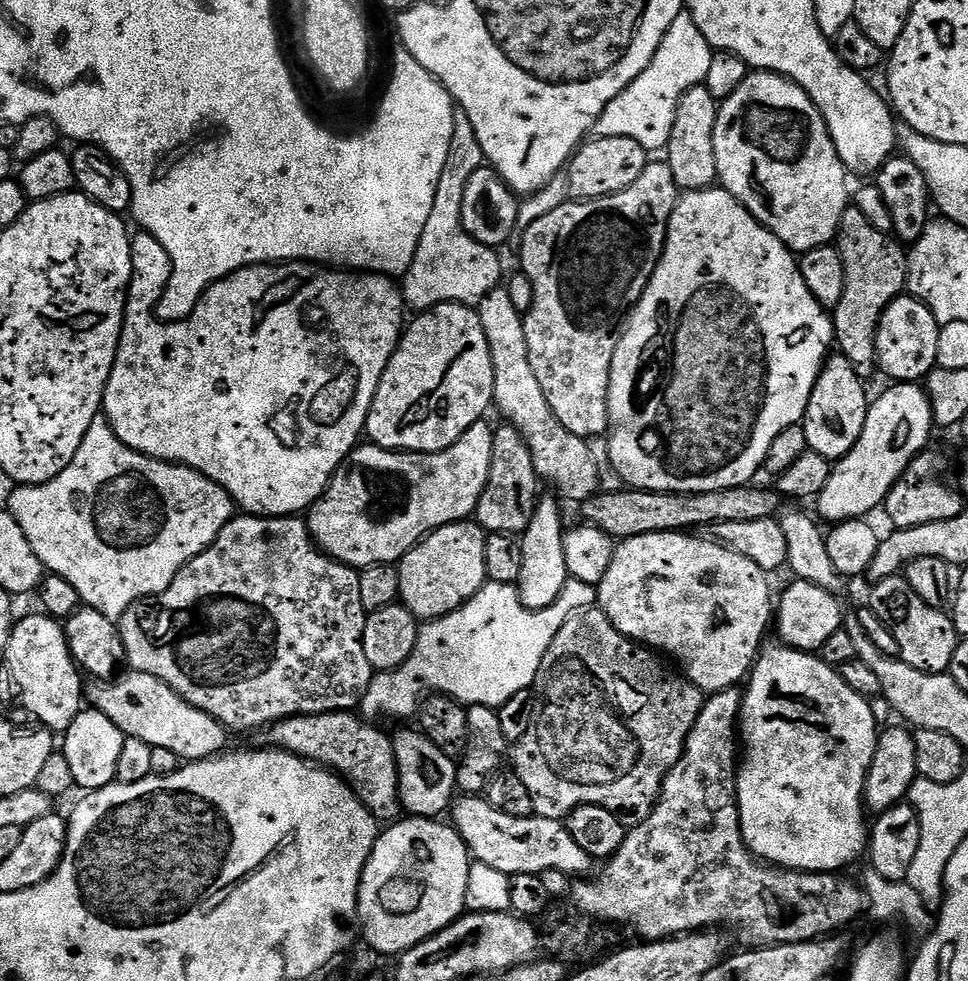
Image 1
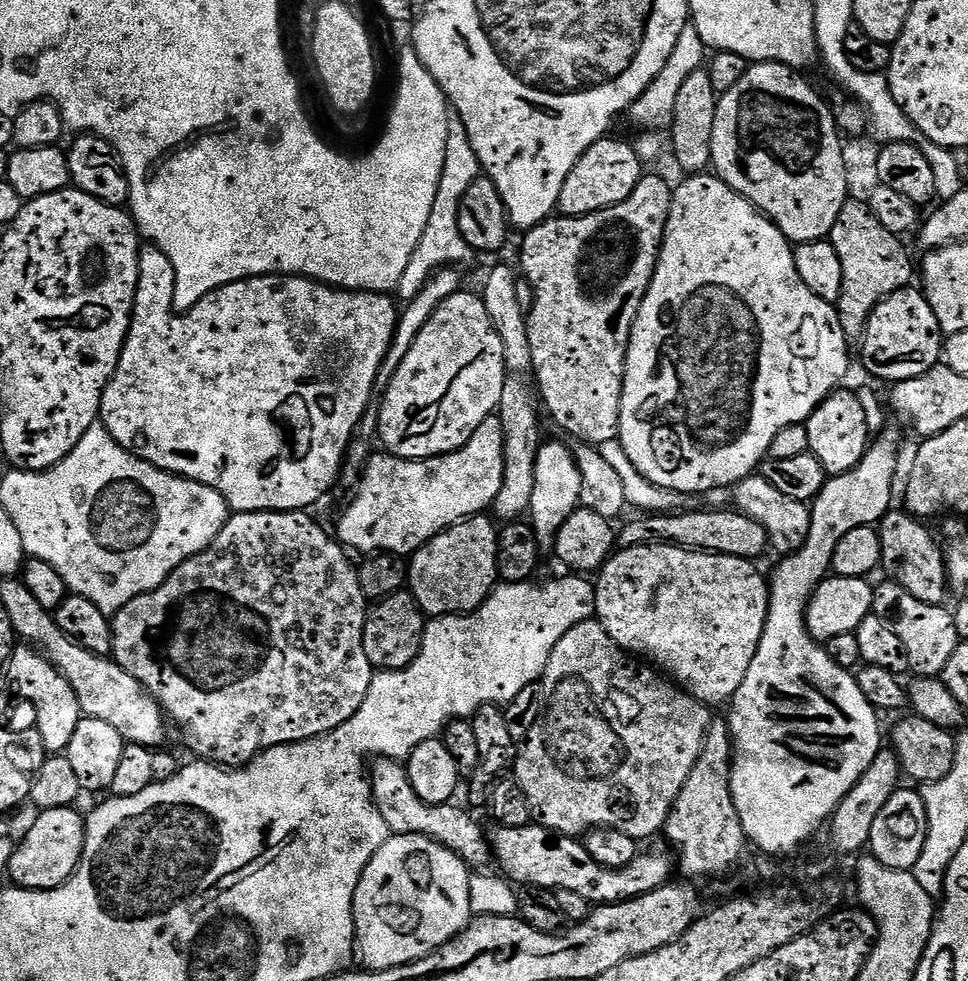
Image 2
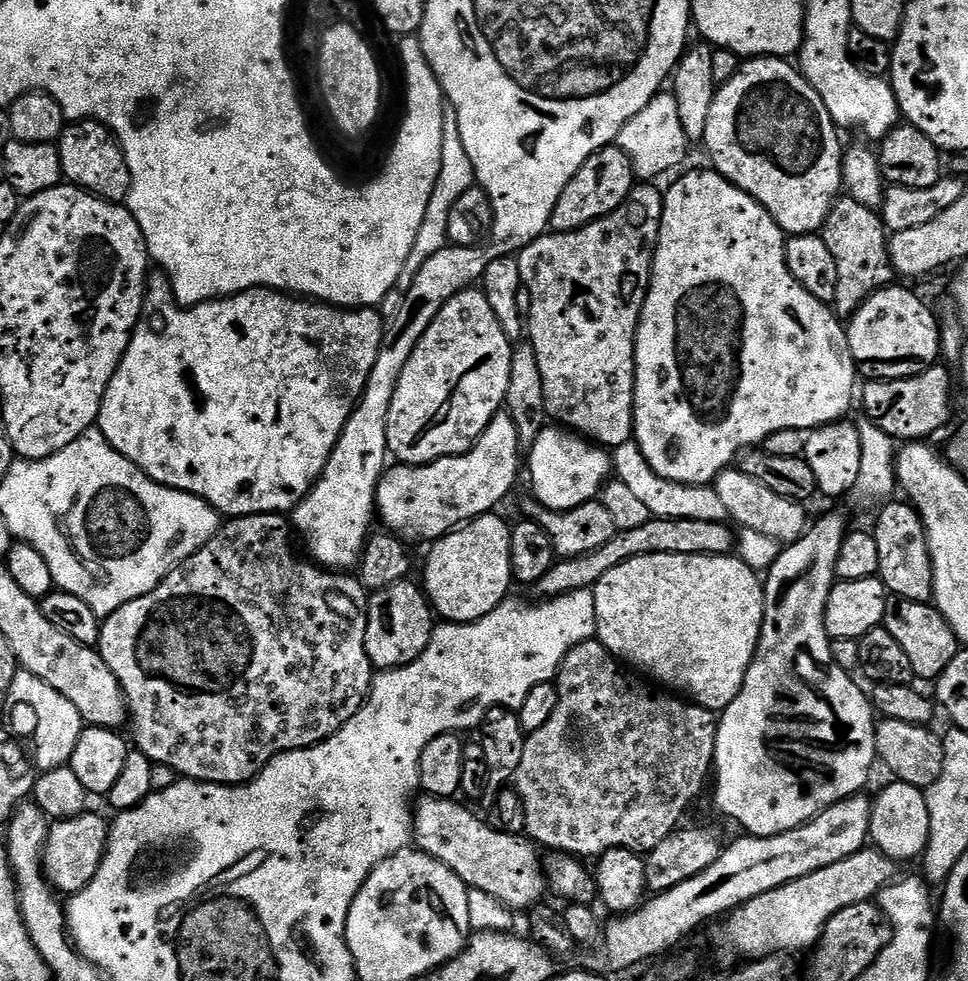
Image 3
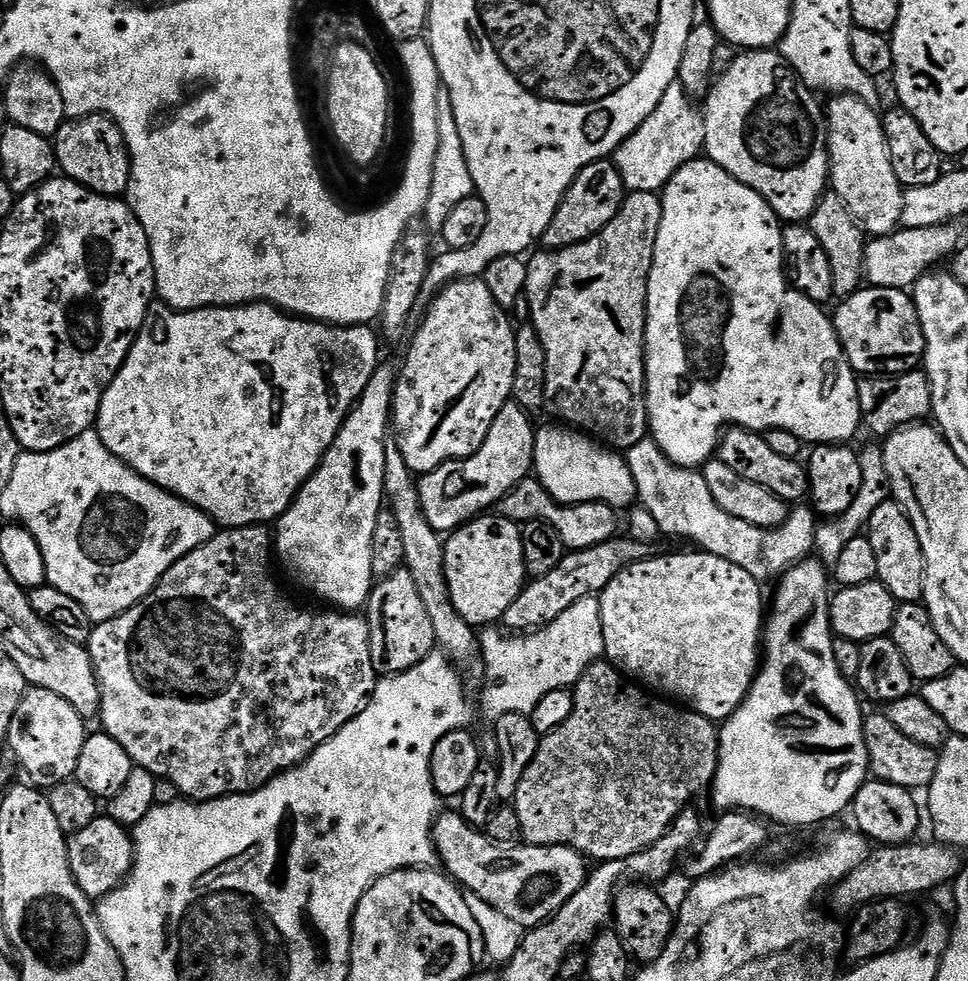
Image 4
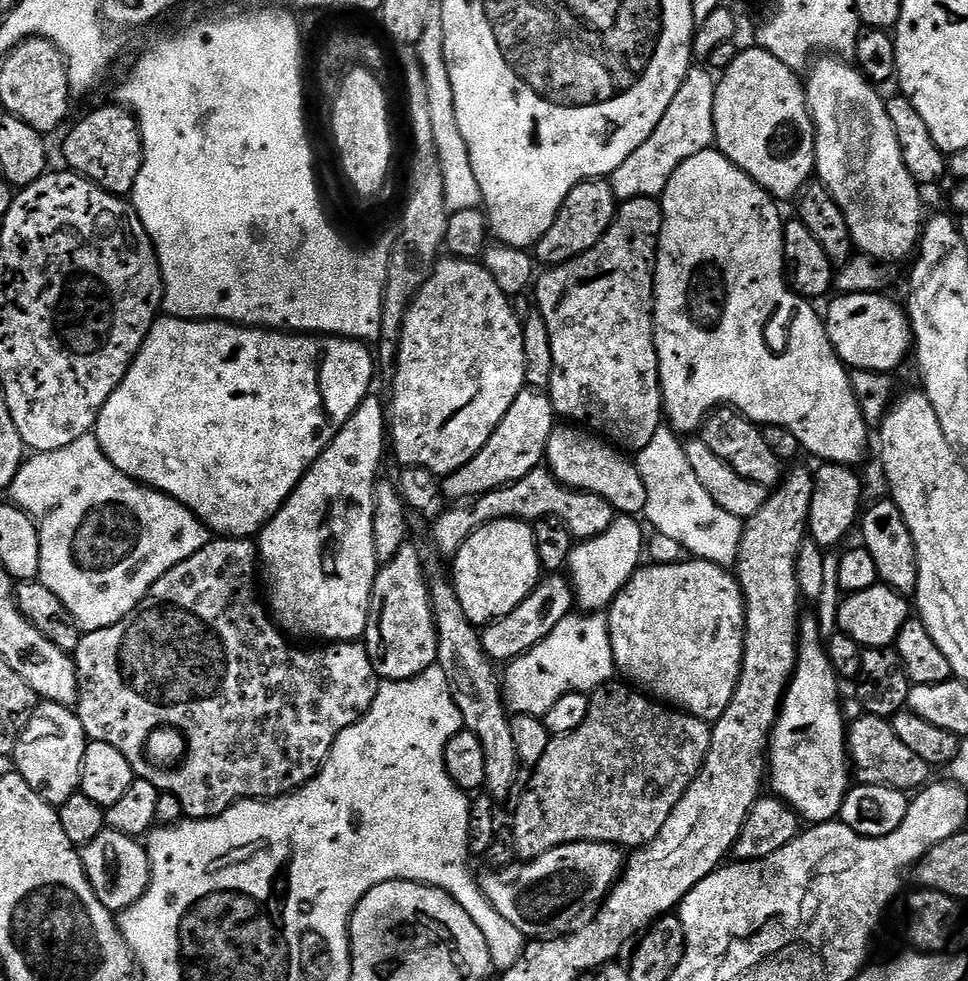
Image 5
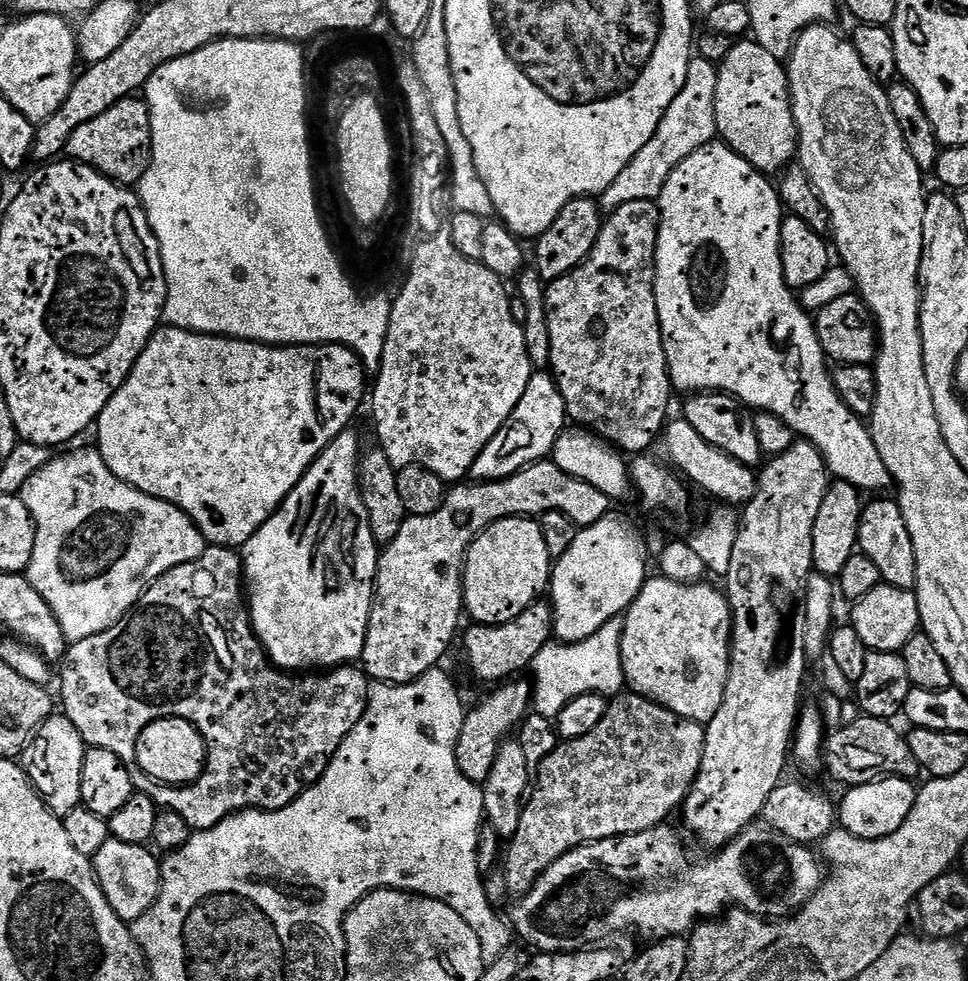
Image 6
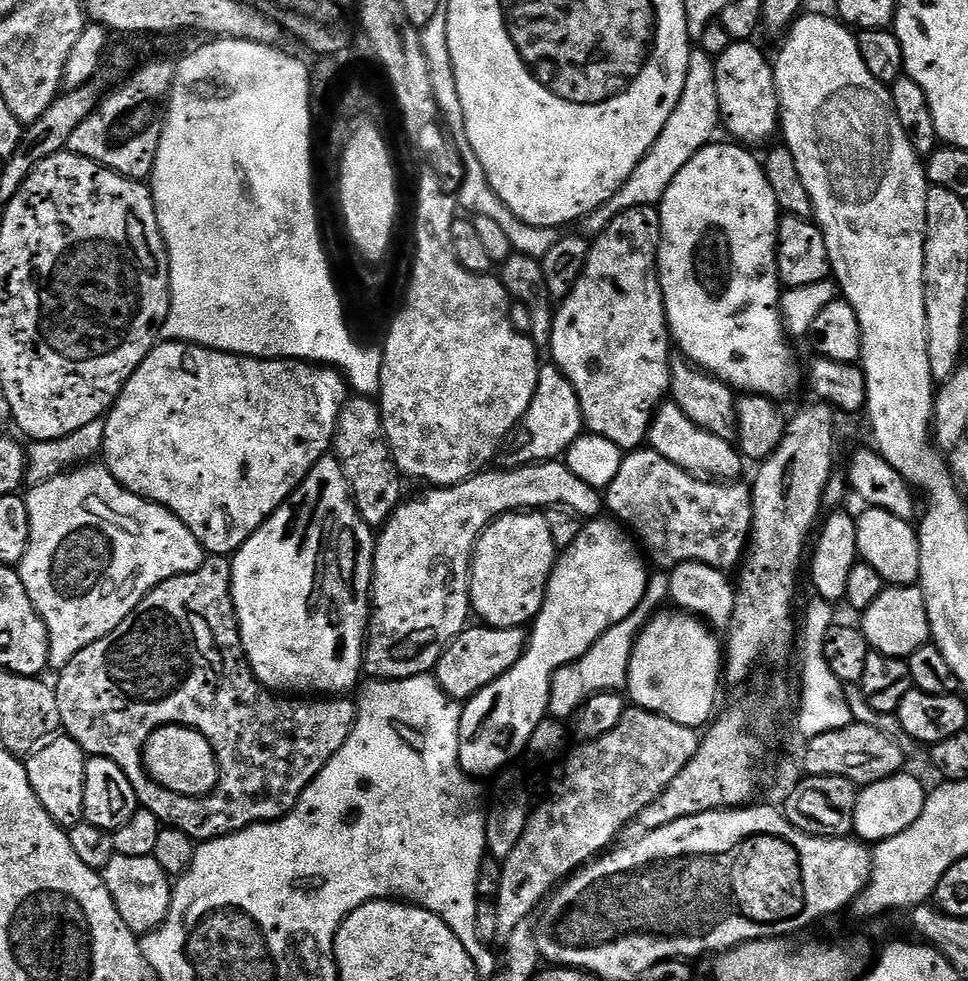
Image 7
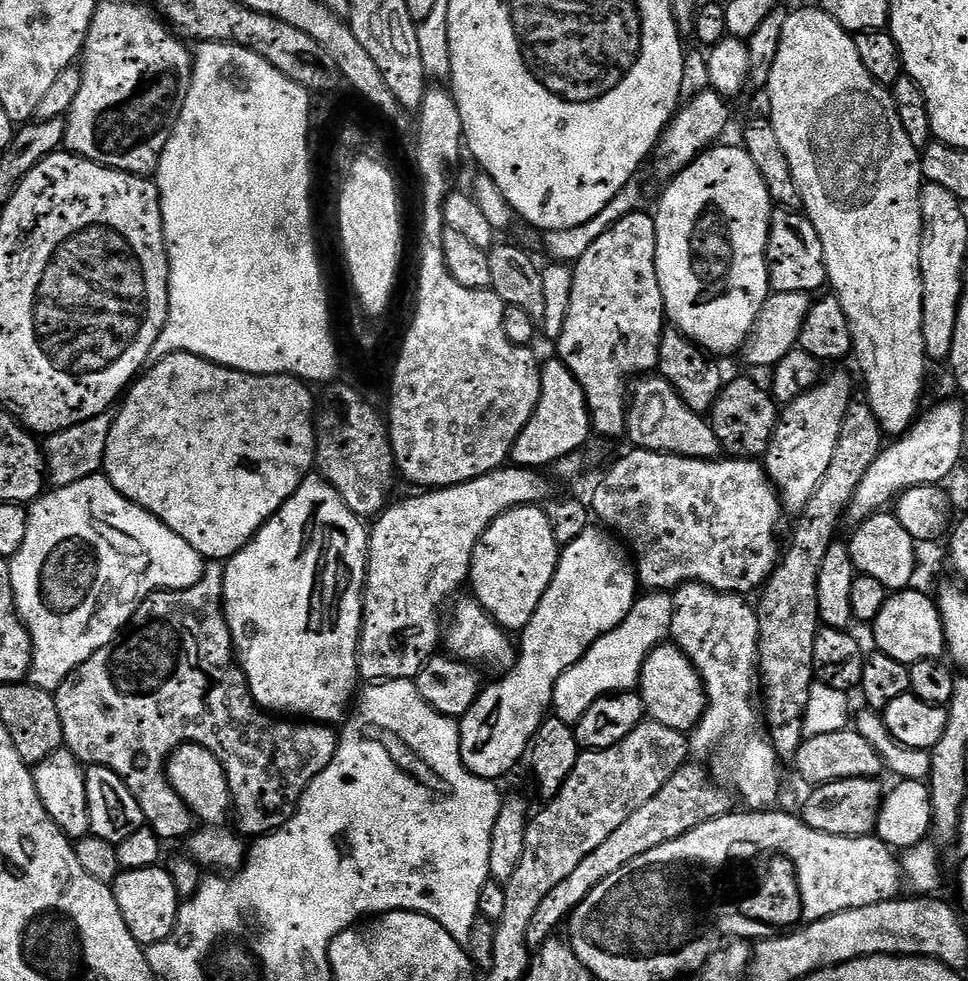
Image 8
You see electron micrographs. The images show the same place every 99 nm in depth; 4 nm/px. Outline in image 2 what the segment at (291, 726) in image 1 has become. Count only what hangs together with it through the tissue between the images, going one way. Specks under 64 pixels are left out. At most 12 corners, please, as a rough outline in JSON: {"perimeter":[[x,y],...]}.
{"perimeter":[[376,758],[372,796],[389,833],[418,834],[469,866],[493,859],[489,837],[455,803],[418,798],[407,767]]}

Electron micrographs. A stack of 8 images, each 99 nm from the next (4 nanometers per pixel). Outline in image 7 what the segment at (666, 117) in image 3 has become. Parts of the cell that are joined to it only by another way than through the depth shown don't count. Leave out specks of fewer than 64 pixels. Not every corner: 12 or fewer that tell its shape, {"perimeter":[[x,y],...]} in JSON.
{"perimeter":[[694,50],[682,98],[585,233],[659,205],[721,127],[716,61]]}

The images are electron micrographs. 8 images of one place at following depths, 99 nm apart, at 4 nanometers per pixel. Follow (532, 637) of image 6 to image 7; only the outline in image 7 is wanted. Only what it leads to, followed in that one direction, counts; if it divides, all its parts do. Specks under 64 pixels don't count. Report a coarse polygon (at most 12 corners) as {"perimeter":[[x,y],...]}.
{"perimeter":[[469,626],[436,663],[438,686],[467,702],[506,674],[524,628]]}

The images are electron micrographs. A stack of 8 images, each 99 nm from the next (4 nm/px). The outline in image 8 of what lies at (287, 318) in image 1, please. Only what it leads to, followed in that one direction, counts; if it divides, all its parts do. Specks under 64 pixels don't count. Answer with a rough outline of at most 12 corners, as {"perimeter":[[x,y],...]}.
{"perimeter":[[189,352],[127,389],[103,475],[227,562],[316,463],[318,400]]}

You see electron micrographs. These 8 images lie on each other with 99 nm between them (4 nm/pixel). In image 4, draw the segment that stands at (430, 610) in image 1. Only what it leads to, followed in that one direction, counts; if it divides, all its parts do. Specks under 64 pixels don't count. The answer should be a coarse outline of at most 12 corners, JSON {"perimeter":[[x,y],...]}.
{"perimeter":[[481,514],[444,541],[454,610],[503,621],[524,589],[521,525]]}

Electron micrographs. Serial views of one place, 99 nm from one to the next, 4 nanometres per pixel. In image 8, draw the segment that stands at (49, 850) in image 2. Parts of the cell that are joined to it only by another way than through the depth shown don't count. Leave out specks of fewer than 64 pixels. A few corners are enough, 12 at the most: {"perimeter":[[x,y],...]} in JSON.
{"perimeter":[[167,867],[125,868],[110,887],[141,946],[170,938],[182,898]]}

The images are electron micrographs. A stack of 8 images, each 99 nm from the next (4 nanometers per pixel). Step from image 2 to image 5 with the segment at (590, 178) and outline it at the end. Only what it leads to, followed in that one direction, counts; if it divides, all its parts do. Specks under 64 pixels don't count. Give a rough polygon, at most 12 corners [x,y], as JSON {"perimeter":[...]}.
{"perimeter":[[611,179],[566,194],[535,263],[565,264],[594,250],[618,201]]}

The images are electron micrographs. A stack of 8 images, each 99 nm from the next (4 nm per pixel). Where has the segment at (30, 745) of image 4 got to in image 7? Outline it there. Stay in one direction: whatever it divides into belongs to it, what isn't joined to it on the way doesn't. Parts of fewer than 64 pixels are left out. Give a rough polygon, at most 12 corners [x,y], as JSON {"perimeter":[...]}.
{"perimeter":[[67,734],[27,757],[54,823],[84,820],[88,760]]}

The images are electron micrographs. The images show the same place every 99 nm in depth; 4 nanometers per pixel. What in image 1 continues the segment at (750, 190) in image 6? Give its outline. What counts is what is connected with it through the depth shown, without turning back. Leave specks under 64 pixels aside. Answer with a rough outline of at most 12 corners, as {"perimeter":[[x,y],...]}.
{"perimeter":[[685,192],[626,320],[629,489],[755,481],[834,348],[792,249]]}

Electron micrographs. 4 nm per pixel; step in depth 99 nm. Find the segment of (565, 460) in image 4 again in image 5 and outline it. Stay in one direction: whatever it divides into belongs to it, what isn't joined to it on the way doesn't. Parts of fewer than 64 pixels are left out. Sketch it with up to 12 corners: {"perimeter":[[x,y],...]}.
{"perimeter":[[579,426],[553,427],[546,464],[561,484],[634,517],[635,463]]}

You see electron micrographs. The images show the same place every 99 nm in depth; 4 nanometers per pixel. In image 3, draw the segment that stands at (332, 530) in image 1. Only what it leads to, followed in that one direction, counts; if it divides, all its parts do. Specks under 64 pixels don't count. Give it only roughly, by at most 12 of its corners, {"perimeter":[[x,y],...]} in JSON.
{"perimeter":[[496,413],[472,449],[389,467],[385,529],[435,542],[489,515],[522,476]]}

